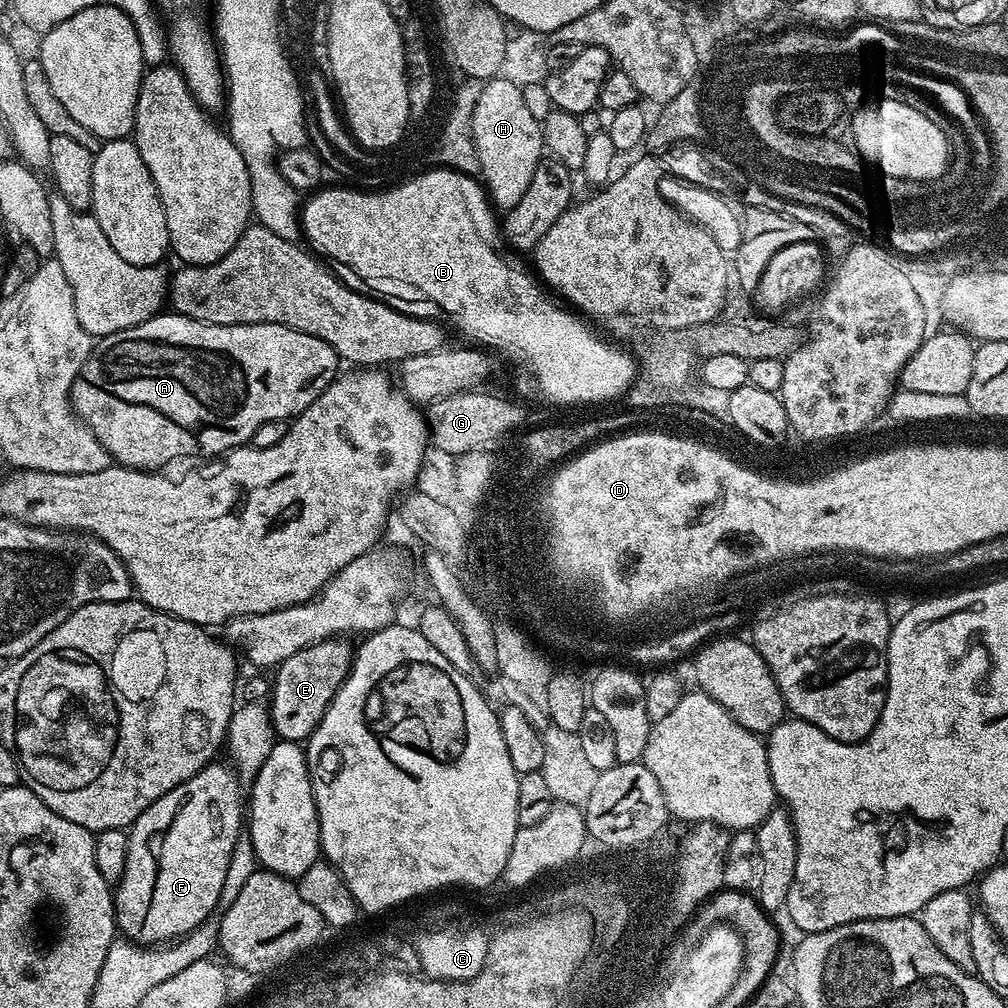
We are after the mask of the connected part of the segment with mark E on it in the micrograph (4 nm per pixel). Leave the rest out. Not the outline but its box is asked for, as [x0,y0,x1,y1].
[270,638,354,742]

